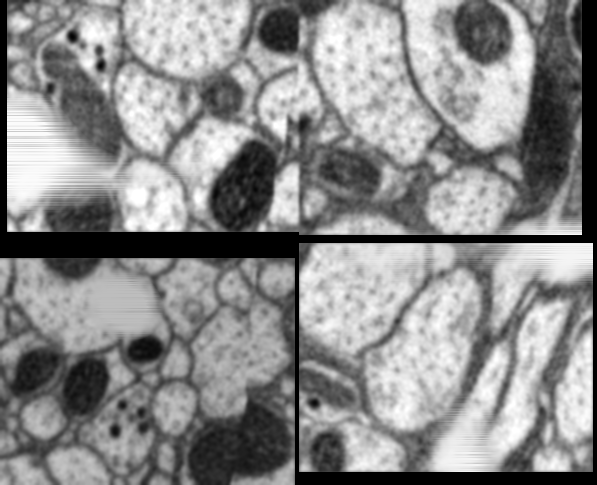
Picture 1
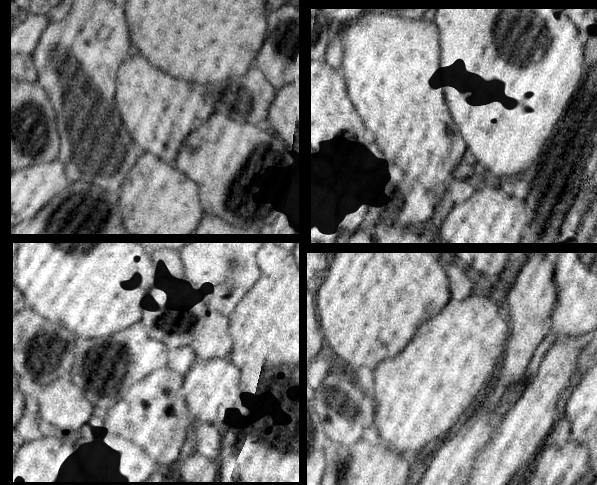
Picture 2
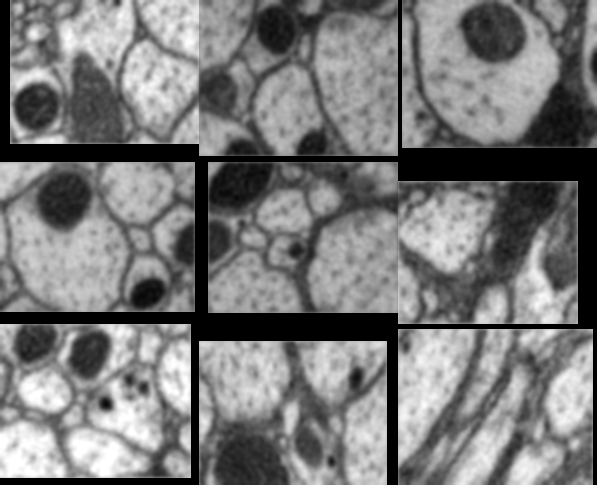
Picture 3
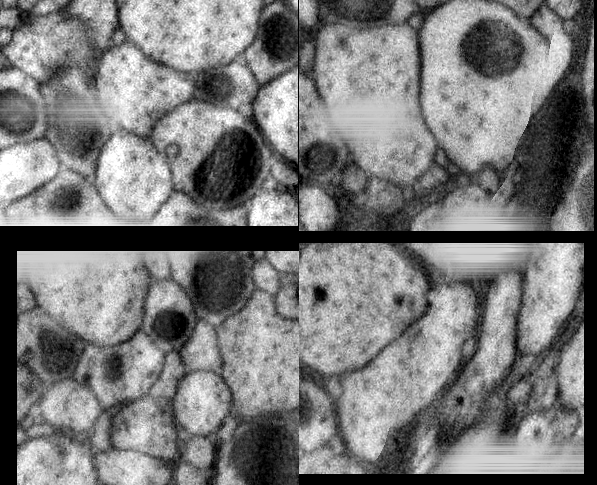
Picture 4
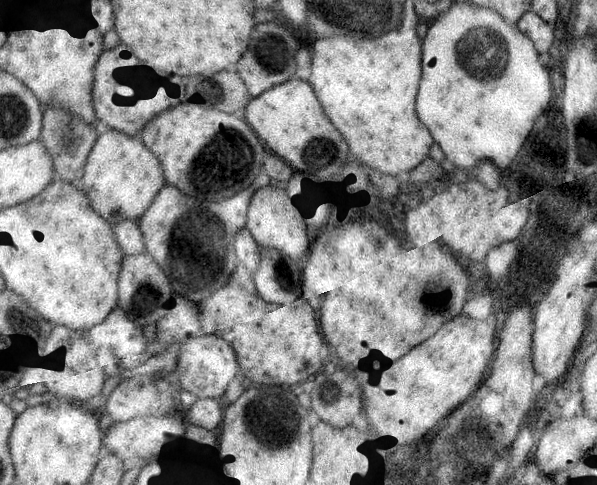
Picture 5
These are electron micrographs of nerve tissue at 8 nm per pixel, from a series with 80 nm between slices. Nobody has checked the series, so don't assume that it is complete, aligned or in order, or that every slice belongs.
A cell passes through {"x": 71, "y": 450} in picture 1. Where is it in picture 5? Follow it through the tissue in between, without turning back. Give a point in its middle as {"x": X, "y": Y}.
{"x": 146, "y": 437}

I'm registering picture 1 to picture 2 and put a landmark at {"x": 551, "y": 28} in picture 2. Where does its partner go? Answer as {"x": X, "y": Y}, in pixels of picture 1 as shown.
{"x": 506, "y": 21}

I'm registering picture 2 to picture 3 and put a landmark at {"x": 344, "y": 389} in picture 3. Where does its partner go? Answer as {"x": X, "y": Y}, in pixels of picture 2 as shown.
{"x": 370, "y": 352}

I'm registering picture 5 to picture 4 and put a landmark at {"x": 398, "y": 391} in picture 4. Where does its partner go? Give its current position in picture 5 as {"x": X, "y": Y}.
{"x": 428, "y": 382}

